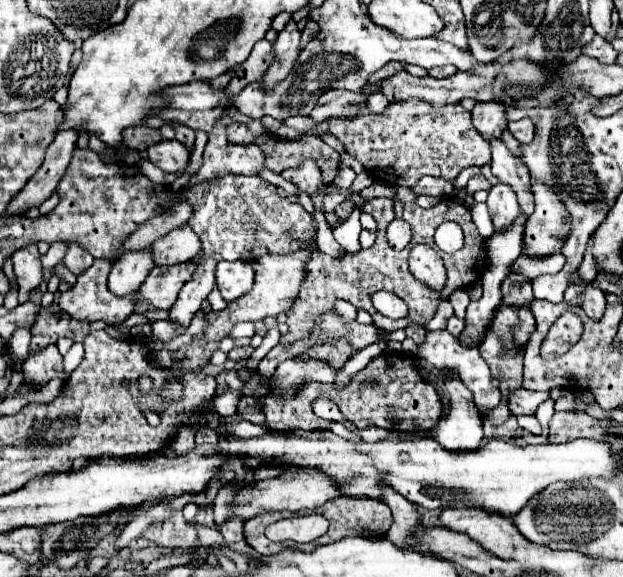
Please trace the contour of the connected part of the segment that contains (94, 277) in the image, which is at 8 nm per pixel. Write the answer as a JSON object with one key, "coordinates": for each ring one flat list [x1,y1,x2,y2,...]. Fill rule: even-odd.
{"coordinates":[[96,259,94,265,86,273,78,275,78,283,70,291,60,295,58,307,78,321,104,321,108,325,120,325,128,315,132,315,134,305,132,305,132,295,116,297,108,291,106,279,110,273,110,265,112,263,108,259]]}

